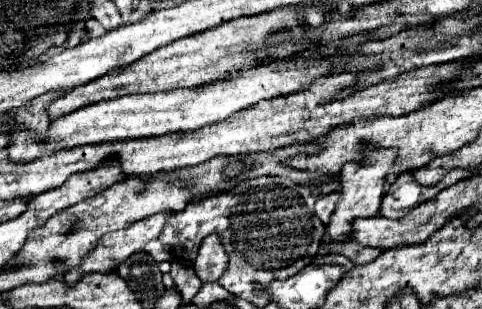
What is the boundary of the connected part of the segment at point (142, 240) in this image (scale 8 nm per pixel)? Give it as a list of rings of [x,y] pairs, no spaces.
[[[166,212],[166,214],[154,214],[154,216],[150,216],[150,218],[144,218],[144,220],[140,220],[140,222],[134,222],[132,226],[128,226],[128,228],[124,228],[124,230],[116,230],[116,232],[108,232],[108,234],[104,234],[104,236],[100,238],[98,246],[84,258],[84,262],[82,262],[78,268],[68,270],[68,272],[64,274],[64,282],[66,282],[66,286],[76,284],[78,280],[82,280],[82,276],[92,274],[92,272],[100,272],[100,274],[114,272],[126,258],[130,258],[132,254],[140,252],[150,240],[158,238],[158,234],[162,232],[162,228],[164,228],[164,224],[166,224],[166,220],[168,220],[170,216],[172,216],[170,212]]]

